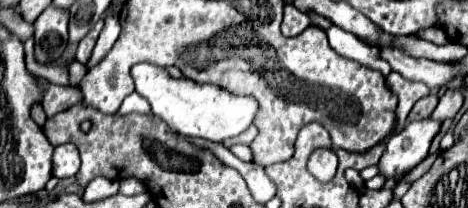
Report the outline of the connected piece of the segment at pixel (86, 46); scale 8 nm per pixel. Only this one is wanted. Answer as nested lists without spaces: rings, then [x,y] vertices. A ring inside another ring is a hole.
[[[100,21],[98,25],[94,25],[90,31],[88,31],[88,35],[80,41],[80,45],[78,45],[78,51],[76,51],[76,59],[78,61],[88,61],[90,59],[90,55],[92,55],[92,49],[94,49],[94,45],[96,45],[96,39],[98,39],[98,35],[100,35],[100,29],[104,27],[104,23]]]

